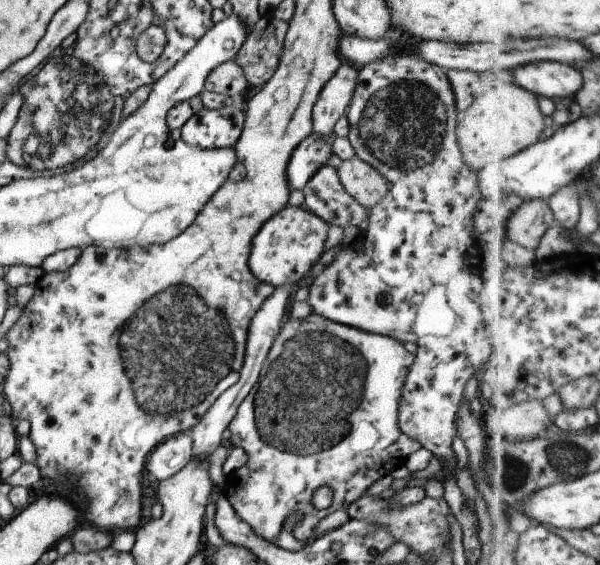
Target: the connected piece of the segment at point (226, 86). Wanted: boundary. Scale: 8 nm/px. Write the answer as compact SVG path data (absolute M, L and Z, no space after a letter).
M234 59L220 65L208 75L204 91L232 98L233 95L241 94L248 87L250 86Z

